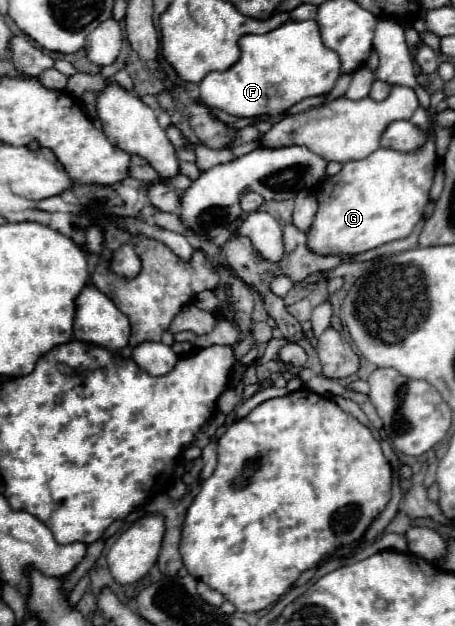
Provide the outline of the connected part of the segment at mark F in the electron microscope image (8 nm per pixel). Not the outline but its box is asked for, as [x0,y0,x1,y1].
[199,20,341,118]

